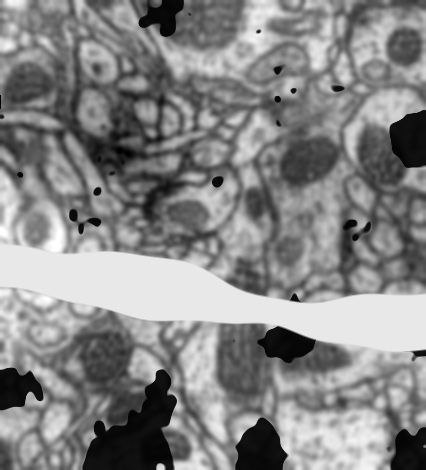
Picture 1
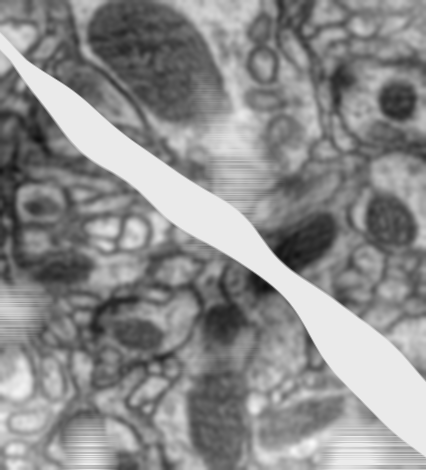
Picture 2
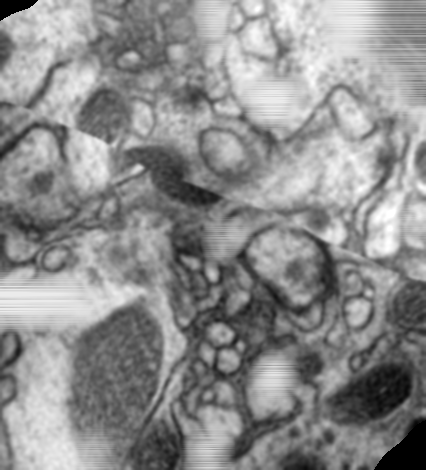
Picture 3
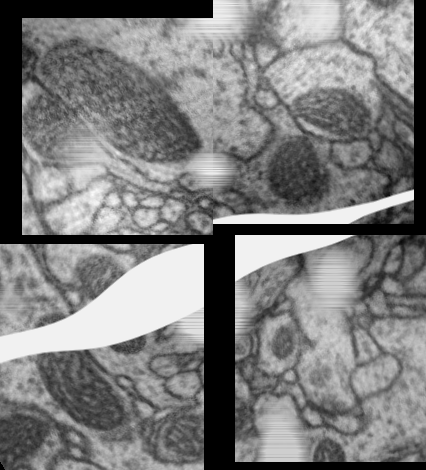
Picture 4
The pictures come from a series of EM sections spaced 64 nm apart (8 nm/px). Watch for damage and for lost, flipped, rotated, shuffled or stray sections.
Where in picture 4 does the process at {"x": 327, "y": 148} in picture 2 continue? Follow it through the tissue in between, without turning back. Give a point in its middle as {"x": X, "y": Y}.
{"x": 265, "y": 98}

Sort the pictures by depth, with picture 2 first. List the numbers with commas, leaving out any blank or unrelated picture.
2, 1, 3, 4

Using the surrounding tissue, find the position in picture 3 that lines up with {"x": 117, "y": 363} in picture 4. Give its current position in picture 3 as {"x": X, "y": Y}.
{"x": 336, "y": 367}

